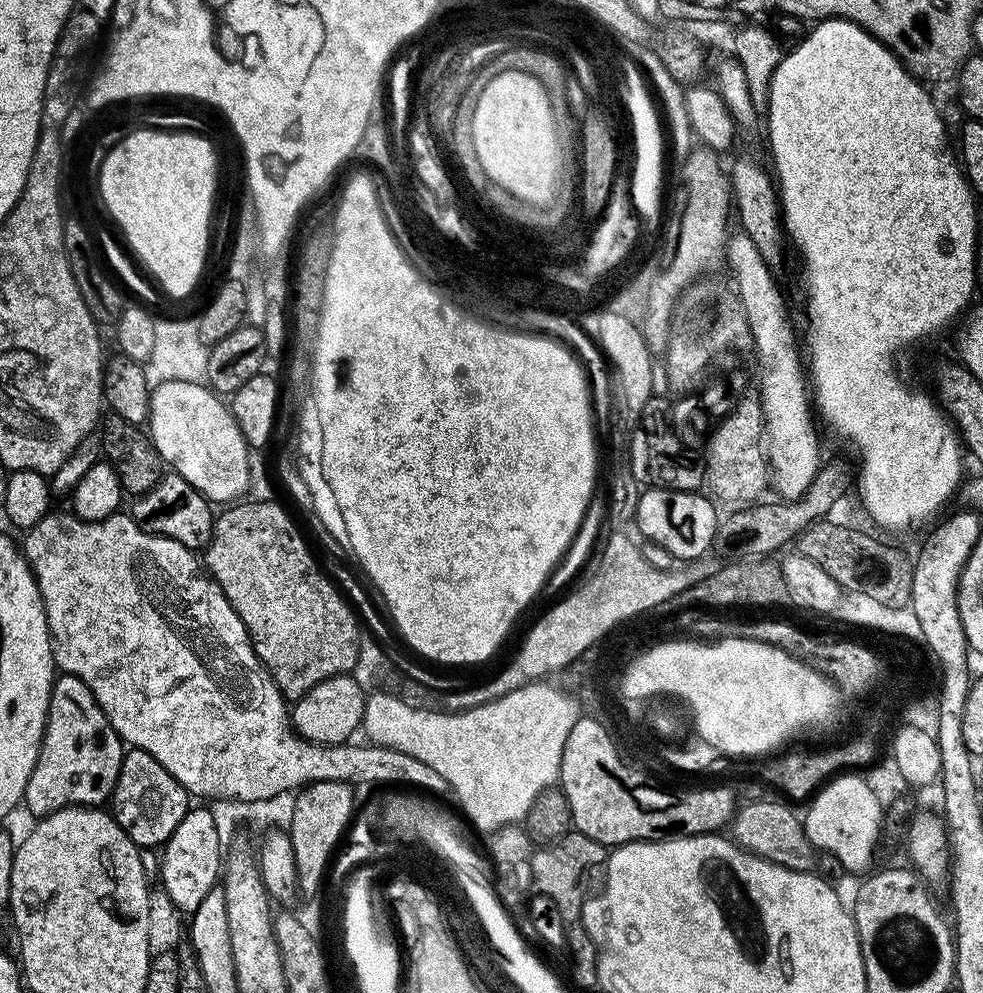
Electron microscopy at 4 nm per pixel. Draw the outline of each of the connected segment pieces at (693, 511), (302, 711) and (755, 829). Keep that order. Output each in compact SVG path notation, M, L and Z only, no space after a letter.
M667 486L655 487L645 487L638 502L634 524L635 527L640 527L643 539L668 550L676 562L696 562L704 558L699 556L704 556L711 550L716 536L718 540L717 505L707 495L699 496L701 493L696 490L677 492Z
M355 675L331 676L308 693L290 708L290 723L298 736L311 740L313 744L339 746L351 741L355 732L361 731L364 722L364 702L366 688Z
M756 800L753 804L741 803L730 824L730 829L732 828L732 833L730 833L731 839L739 844L741 848L759 854L763 856L765 860L772 860L775 864L782 864L790 870L812 872L814 868L812 863L815 862L816 856L818 856L817 849L812 847L810 838L804 829L803 819L801 819L799 815L796 817L795 814L787 808L789 805L787 803L784 804L775 804L772 800Z

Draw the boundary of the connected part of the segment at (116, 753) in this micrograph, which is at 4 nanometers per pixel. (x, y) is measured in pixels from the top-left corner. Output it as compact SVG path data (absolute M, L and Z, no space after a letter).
M61 675L52 686L44 741L30 782L26 782L23 807L43 818L60 808L103 805L112 795L125 753L120 735L110 726L94 694L78 677Z

